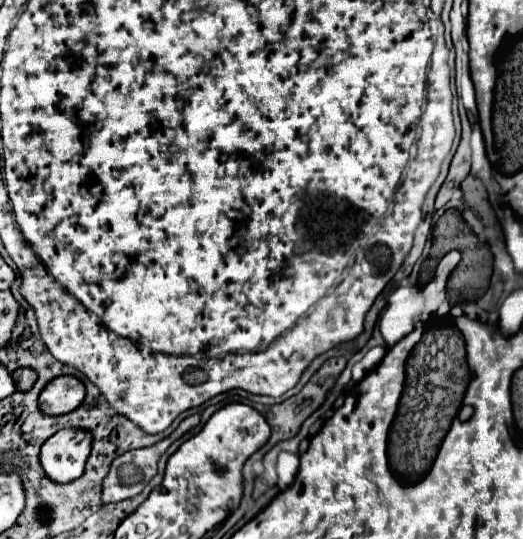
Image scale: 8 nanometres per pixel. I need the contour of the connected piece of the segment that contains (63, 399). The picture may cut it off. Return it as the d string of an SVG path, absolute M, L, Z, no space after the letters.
M60 376L46 384L40 392L38 408L46 416L60 416L72 412L84 400L84 384L74 376Z

